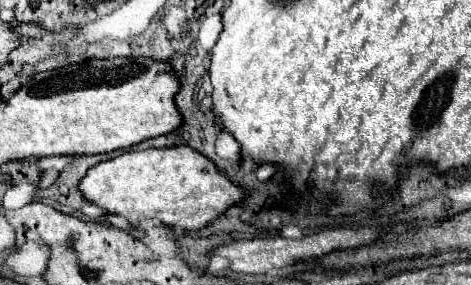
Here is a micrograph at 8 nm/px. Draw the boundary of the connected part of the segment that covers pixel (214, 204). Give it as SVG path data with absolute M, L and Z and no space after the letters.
M188 146L126 152L100 162L80 180L78 192L86 202L102 208L106 214L126 218L130 228L140 228L142 220L154 218L164 226L182 230L204 228L244 198L244 192L218 172L206 156Z

